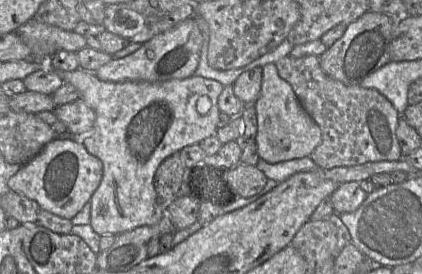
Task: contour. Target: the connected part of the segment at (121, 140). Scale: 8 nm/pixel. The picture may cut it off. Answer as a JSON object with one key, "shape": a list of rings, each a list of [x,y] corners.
{"shape":[[[50,59],[48,63],[43,62],[41,71],[55,71],[64,83],[74,86],[79,93],[79,98],[96,114],[92,131],[79,139],[86,150],[103,163],[102,180],[90,199],[90,225],[93,230],[100,236],[118,235],[139,226],[158,224],[166,213],[154,187],[156,170],[167,157],[175,152],[185,146],[198,144],[205,138],[216,134],[220,114],[218,97],[224,85],[216,80],[195,74],[184,79],[170,79],[162,82],[107,82],[83,69],[54,70]]]}

